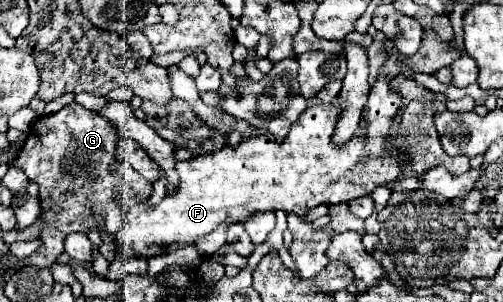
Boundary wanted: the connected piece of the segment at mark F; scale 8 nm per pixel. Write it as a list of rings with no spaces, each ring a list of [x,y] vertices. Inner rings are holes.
[[[428,28],[424,30],[422,46],[414,56],[404,58],[392,38],[384,42],[384,50],[388,52],[388,58],[378,70],[378,78],[372,84],[370,98],[362,114],[366,126],[360,126],[346,146],[332,142],[334,126],[342,110],[346,110],[346,104],[316,102],[300,114],[300,120],[292,126],[284,144],[278,144],[272,134],[260,134],[248,140],[244,138],[238,146],[224,146],[188,162],[178,162],[178,192],[166,196],[156,208],[150,208],[146,202],[126,208],[126,226],[120,232],[118,242],[142,258],[170,254],[176,248],[194,242],[194,238],[210,234],[226,220],[244,222],[250,214],[270,210],[306,216],[308,210],[320,204],[350,202],[360,196],[370,196],[378,186],[396,182],[408,160],[394,158],[392,154],[386,158],[386,140],[392,136],[390,124],[404,106],[402,96],[390,88],[390,82],[396,76],[410,78],[396,64],[406,62],[412,72],[436,74],[440,68],[450,66],[458,56],[462,56],[462,50],[458,50],[456,42],[442,42],[436,32]]]

